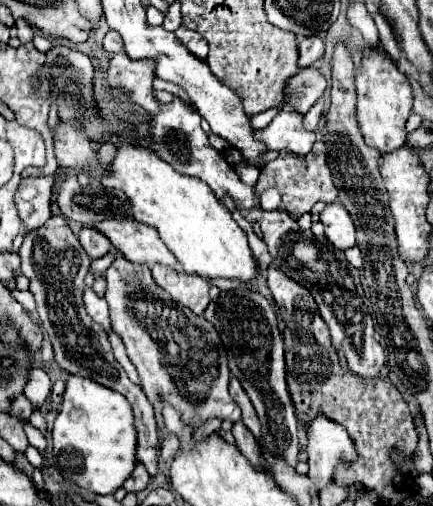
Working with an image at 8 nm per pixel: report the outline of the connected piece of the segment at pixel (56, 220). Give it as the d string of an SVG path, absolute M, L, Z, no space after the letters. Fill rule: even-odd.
M56 215L50 217L42 227L32 229L26 233L26 239L20 249L22 257L22 275L30 279L30 291L36 297L40 325L46 331L54 353L56 363L68 371L82 377L90 377L96 383L122 393L134 411L134 427L136 427L136 439L138 439L138 459L146 465L150 475L156 475L158 471L158 445L160 445L160 431L156 427L154 409L148 397L144 395L140 385L134 385L126 371L118 365L114 359L110 341L102 327L94 323L84 309L82 293L84 293L84 277L90 267L90 259L84 253L78 237L68 227L66 219Z

